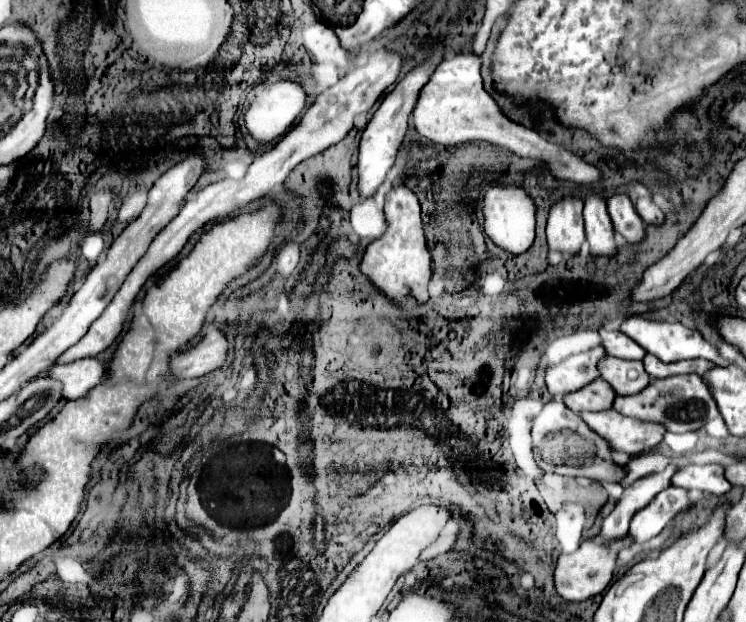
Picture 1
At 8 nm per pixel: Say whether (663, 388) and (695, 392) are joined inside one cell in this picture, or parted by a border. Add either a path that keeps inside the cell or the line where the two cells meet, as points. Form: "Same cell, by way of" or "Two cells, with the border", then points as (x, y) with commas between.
Same cell, by way of (680, 381)

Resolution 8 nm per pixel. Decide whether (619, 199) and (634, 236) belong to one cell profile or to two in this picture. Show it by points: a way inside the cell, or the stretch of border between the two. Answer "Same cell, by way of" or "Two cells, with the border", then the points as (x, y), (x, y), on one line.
Same cell, by way of (637, 227)

